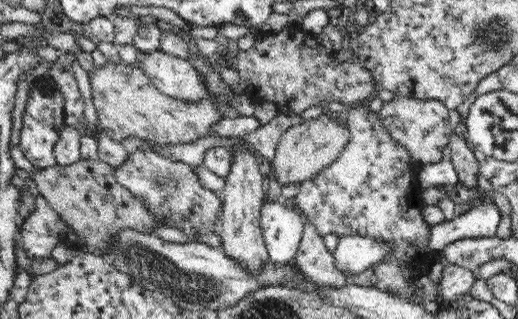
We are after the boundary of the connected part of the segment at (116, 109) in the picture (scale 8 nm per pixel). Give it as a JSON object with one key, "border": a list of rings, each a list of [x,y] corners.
{"border":[[[108,61],[89,74],[93,105],[100,125],[106,134],[120,144],[125,137],[133,137],[156,144],[191,143],[210,135],[211,126],[221,119],[221,113],[209,98],[183,101],[161,93],[141,67]]]}

